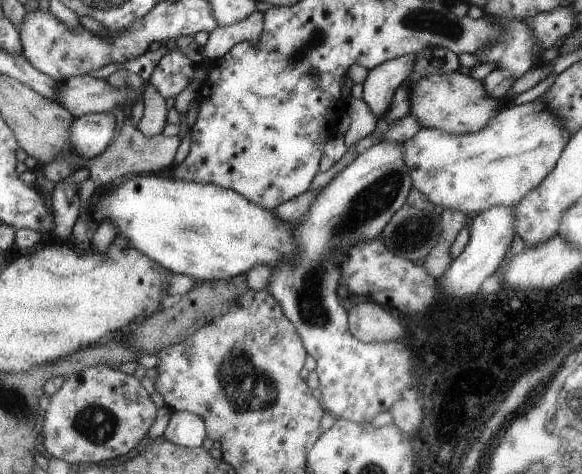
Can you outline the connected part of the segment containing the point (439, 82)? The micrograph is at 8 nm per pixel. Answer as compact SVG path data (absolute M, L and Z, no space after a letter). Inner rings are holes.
M444 73L427 75L411 83L410 112L418 118L422 127L432 127L447 133L475 133L486 127L497 116L506 102L491 97L483 82L472 75Z

